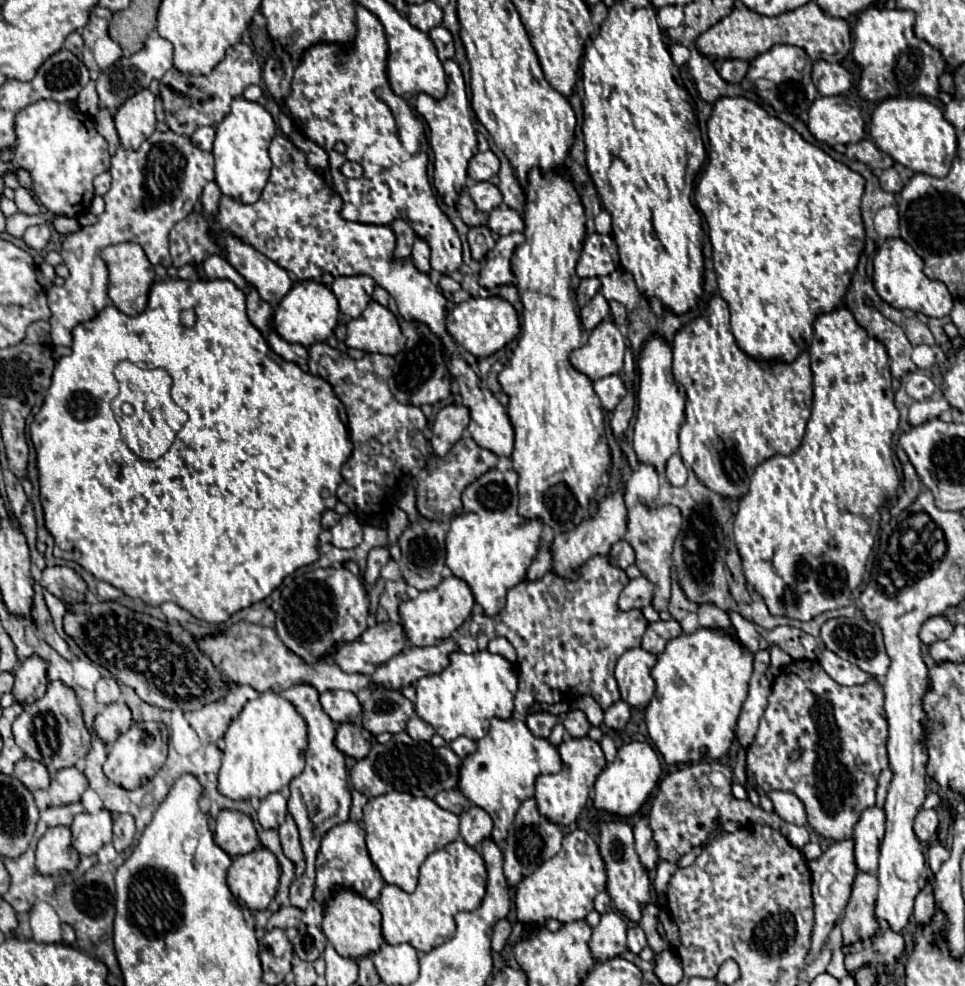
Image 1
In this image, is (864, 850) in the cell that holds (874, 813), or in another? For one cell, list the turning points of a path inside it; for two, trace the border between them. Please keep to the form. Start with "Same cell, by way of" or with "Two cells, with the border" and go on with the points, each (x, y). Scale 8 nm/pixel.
Same cell, by way of (863, 831)

